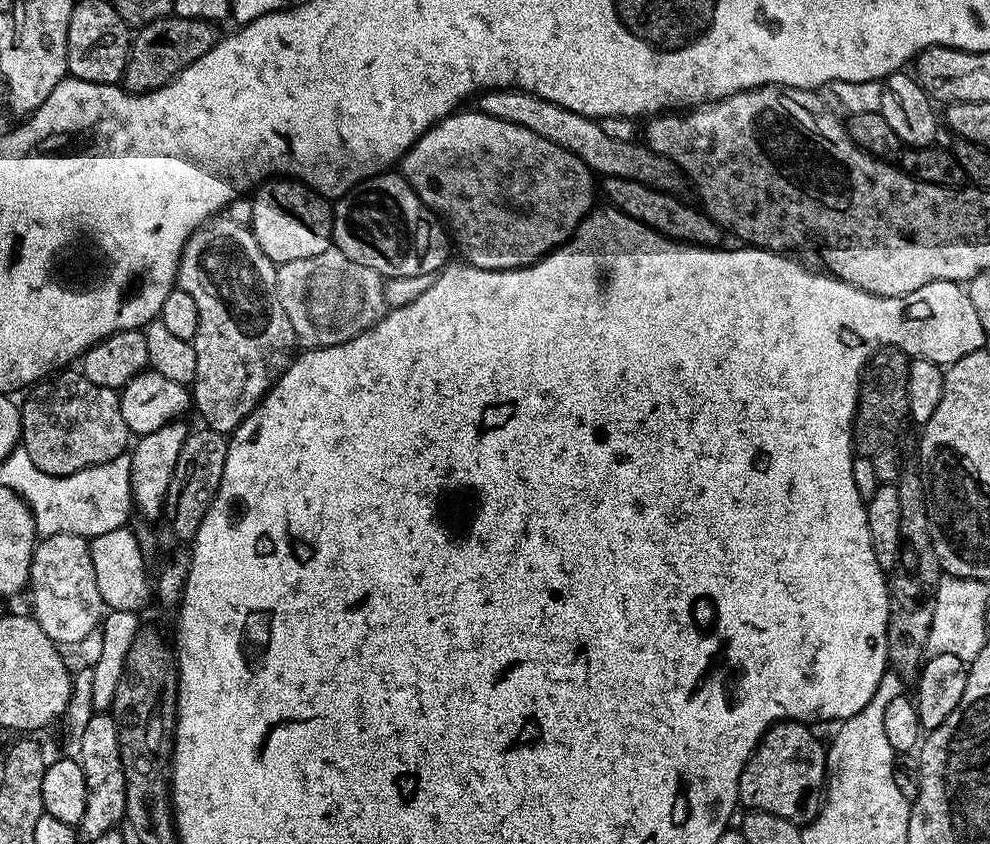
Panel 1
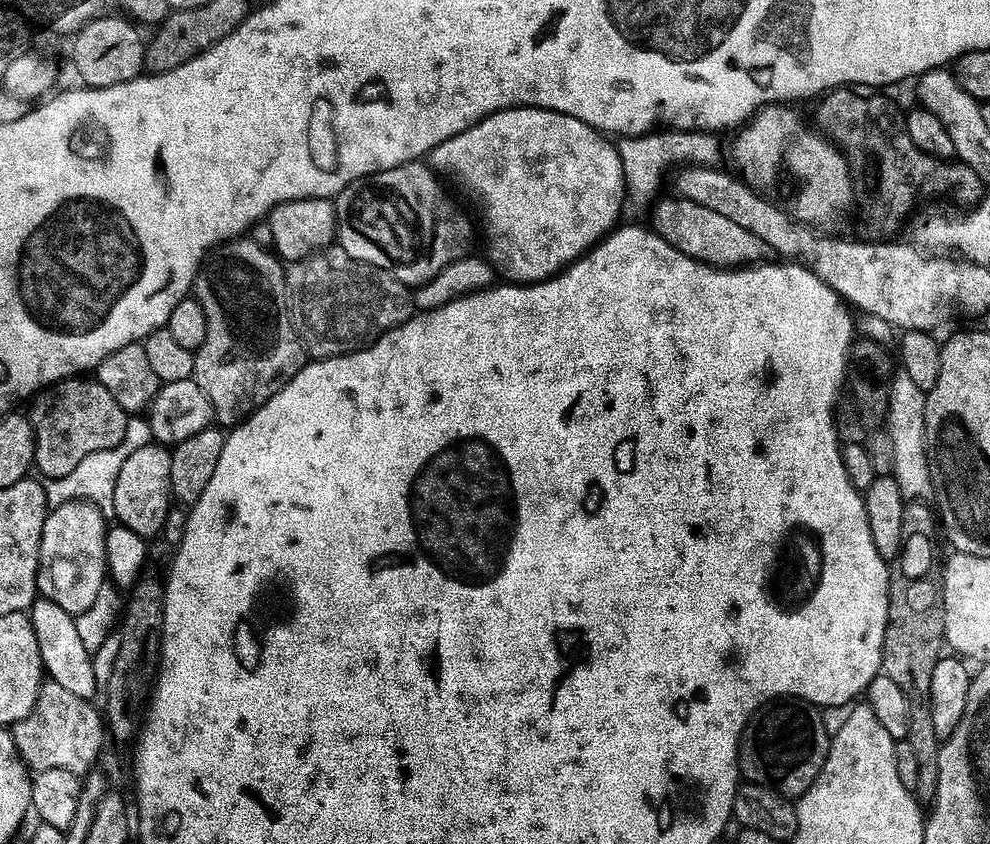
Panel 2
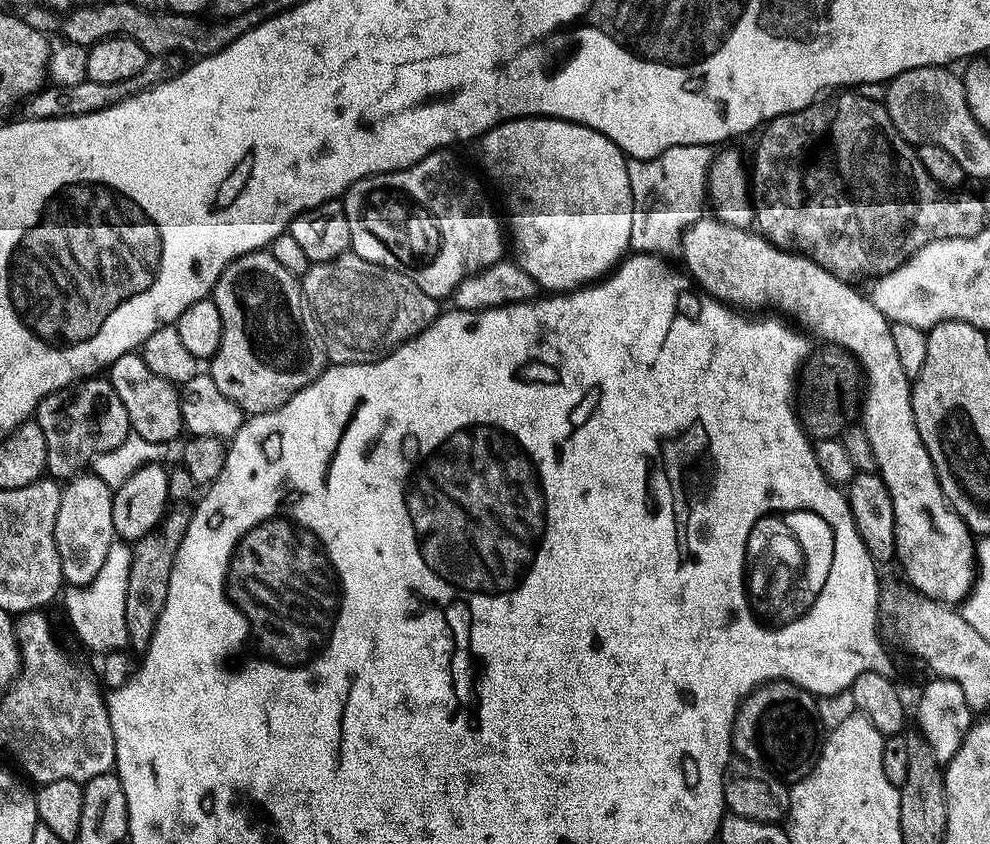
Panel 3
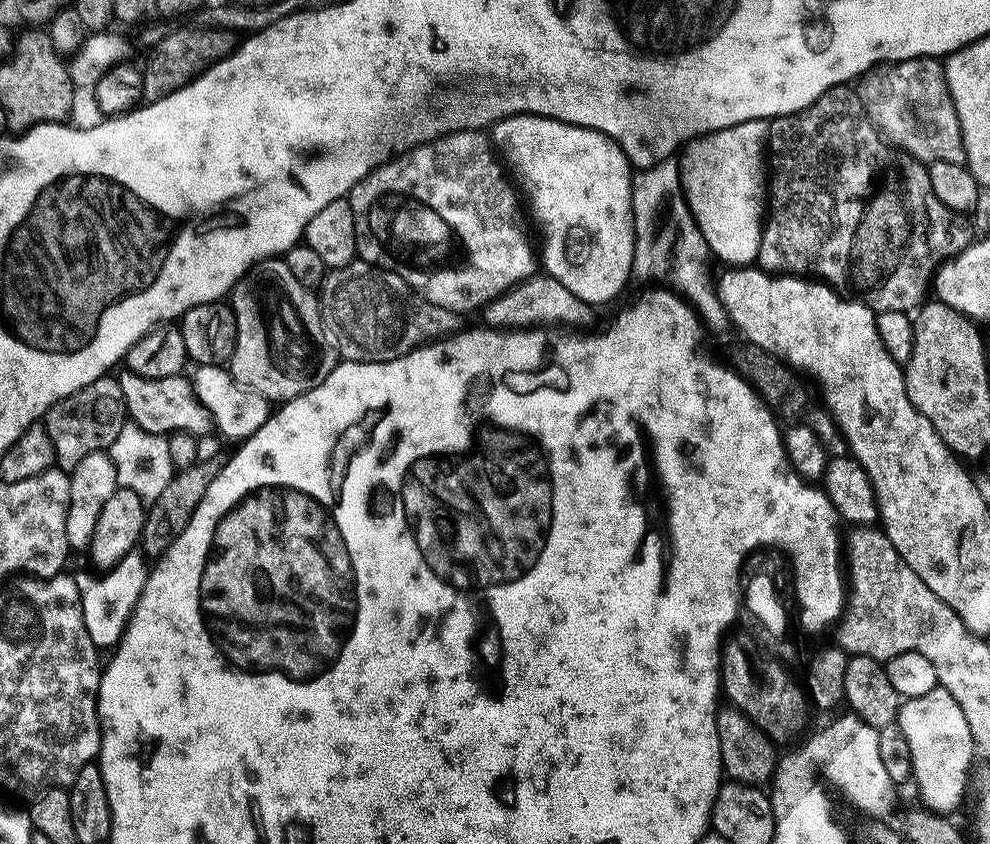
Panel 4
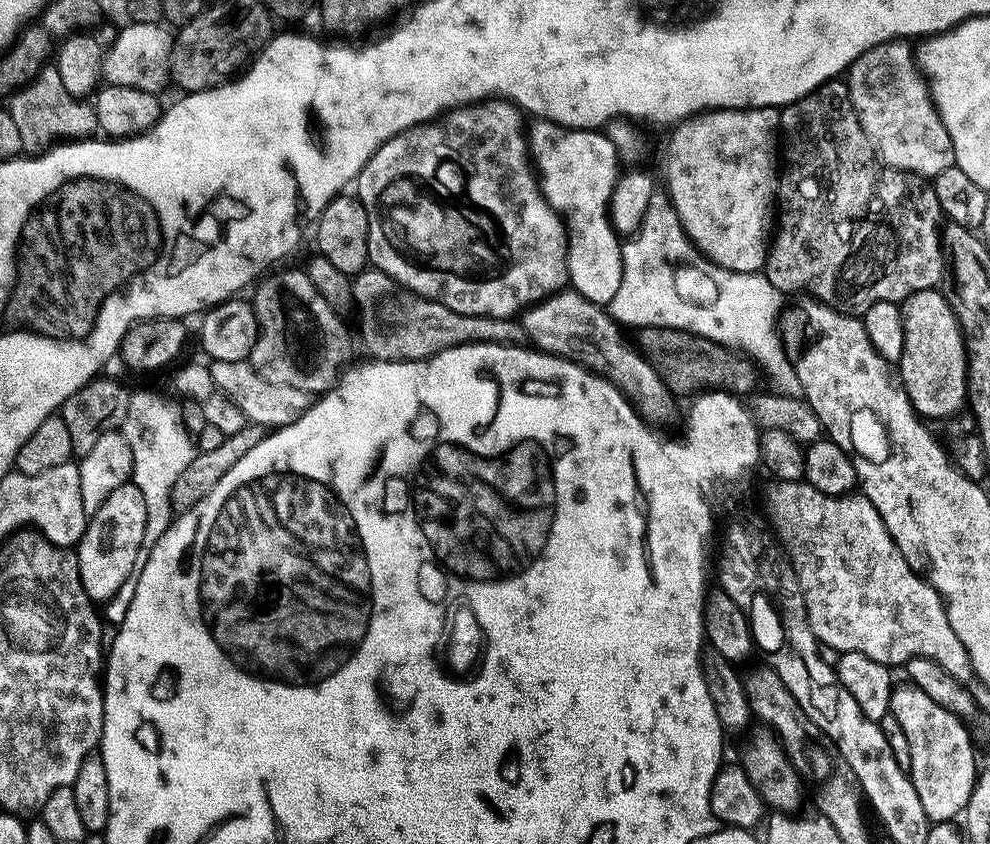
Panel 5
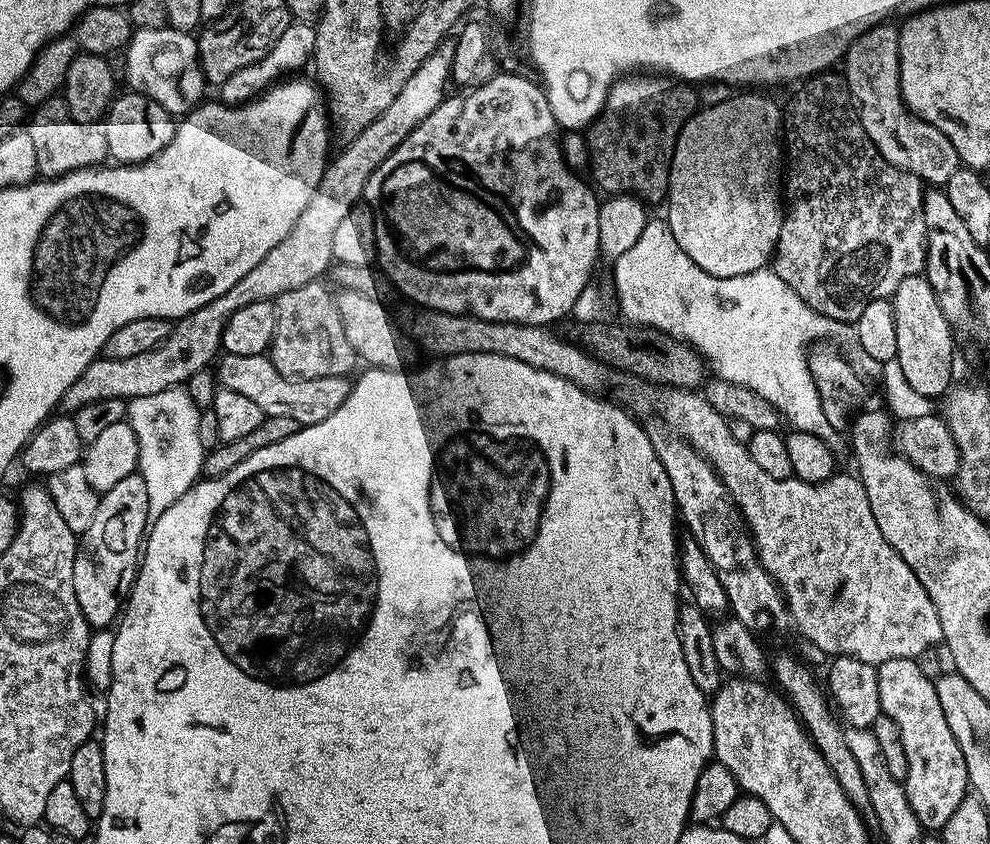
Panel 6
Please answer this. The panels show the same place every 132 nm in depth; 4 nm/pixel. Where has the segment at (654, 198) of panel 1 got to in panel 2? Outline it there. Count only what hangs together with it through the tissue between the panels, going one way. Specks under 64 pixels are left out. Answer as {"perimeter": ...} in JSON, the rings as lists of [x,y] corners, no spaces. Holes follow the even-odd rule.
{"perimeter":[[[657,199],[651,205],[651,208],[653,207],[651,231],[661,236],[670,246],[674,246],[679,252],[690,258],[700,260],[704,264],[711,264],[717,270],[748,266],[761,259],[761,242],[744,230],[742,226],[730,222],[729,218],[724,218],[721,214],[693,207],[684,199],[673,199]]]}

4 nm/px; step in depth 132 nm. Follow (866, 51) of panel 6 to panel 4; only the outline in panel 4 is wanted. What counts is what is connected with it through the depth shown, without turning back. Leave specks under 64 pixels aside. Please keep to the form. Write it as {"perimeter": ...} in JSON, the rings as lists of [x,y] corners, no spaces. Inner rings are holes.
{"perimeter":[[[919,56],[913,60],[897,60],[877,64],[875,68],[871,68],[859,77],[858,91],[866,115],[899,151],[925,162],[942,160],[959,164],[965,163],[964,131],[960,129],[960,118],[956,113],[951,90],[948,88],[944,64],[939,59]]]}

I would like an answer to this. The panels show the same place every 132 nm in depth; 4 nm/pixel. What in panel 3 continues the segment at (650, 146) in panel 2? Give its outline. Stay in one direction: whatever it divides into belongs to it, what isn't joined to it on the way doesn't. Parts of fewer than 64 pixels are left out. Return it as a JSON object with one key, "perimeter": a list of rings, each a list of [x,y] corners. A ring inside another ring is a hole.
{"perimeter":[[[687,144],[674,146],[649,160],[628,160],[632,191],[630,248],[633,253],[650,252],[661,258],[671,257],[671,252],[679,253],[685,230],[705,215],[708,168],[713,155],[709,145]]]}

